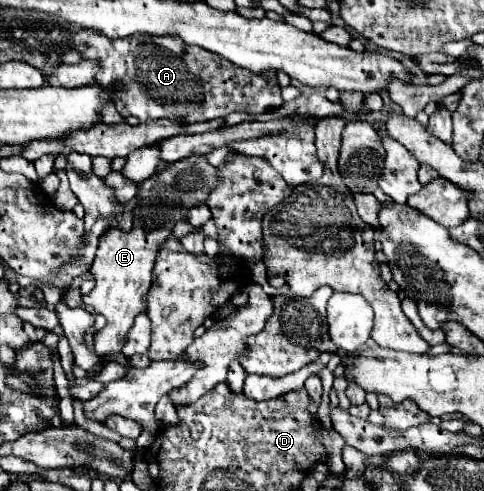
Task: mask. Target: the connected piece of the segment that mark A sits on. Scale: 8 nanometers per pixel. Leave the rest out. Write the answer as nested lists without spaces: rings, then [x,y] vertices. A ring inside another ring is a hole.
[[[79,28],[71,44],[83,54],[83,58],[95,58],[101,62],[101,70],[95,76],[97,84],[109,86],[113,80],[125,84],[123,90],[113,96],[117,112],[125,118],[135,116],[139,122],[169,118],[193,124],[223,118],[233,112],[259,116],[283,106],[281,88],[273,70],[265,74],[249,74],[249,70],[229,66],[225,58],[209,54],[199,46],[185,46],[175,36],[133,34],[133,38],[125,40],[107,40],[95,30]]]

